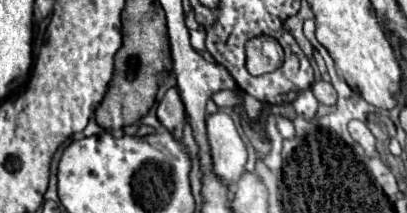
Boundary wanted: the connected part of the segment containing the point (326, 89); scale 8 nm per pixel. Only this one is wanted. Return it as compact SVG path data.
M316 81L314 85L312 85L312 93L316 95L316 99L320 101L320 103L324 103L324 105L334 105L336 103L336 91L334 91L334 87L328 83L328 81Z

